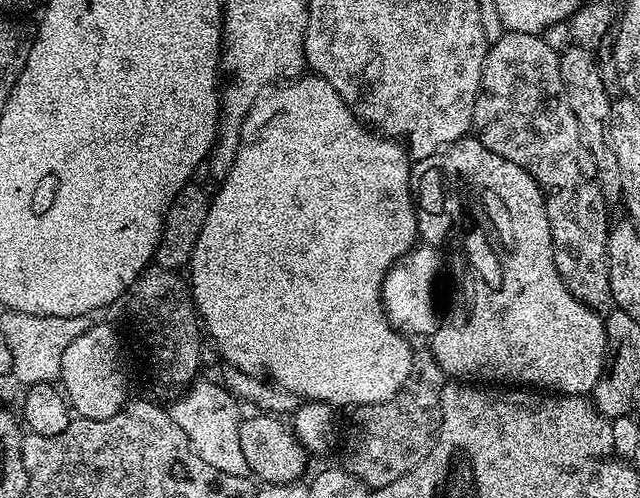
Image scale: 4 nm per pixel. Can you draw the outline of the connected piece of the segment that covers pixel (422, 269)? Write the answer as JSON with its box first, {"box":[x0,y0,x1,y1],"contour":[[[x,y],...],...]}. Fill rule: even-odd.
{"box":[382,243,444,337],"contour":[[[420,243],[398,259],[390,269],[382,285],[382,304],[390,325],[399,333],[426,337],[438,328],[440,317],[436,315],[434,293],[441,267],[444,267],[441,252],[432,245]]]}

